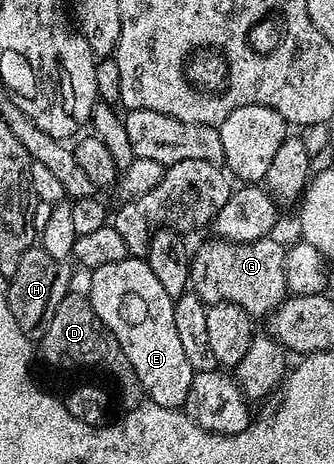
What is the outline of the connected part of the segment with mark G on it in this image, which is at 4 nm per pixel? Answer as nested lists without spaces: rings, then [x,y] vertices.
[[[269,235],[257,241],[222,241],[211,239],[205,245],[195,246],[192,258],[192,276],[190,278],[191,292],[197,293],[207,306],[217,305],[225,301],[242,307],[254,319],[267,318],[289,296],[286,283],[286,267],[284,266],[283,244],[275,241],[275,236]]]

